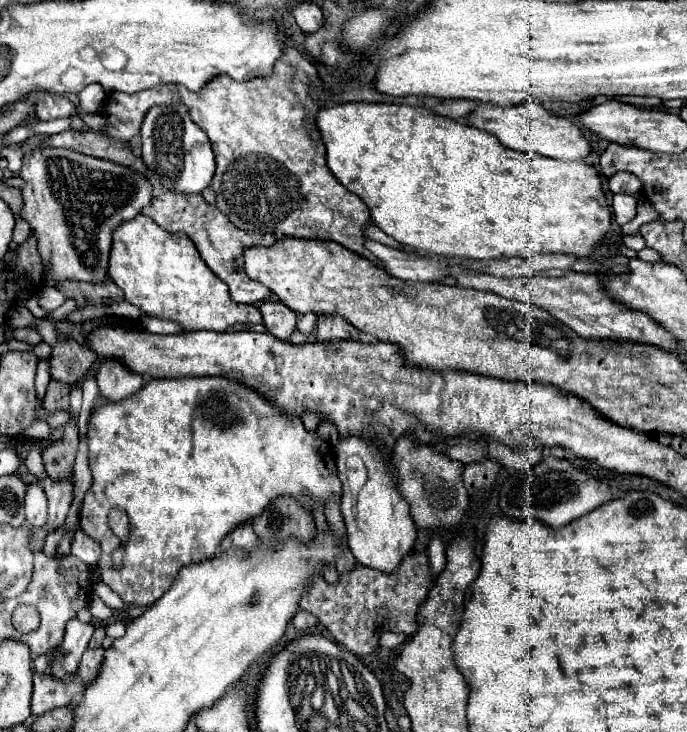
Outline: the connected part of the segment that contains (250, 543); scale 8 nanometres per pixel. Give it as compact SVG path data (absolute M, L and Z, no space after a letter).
M244 522L238 528L234 528L220 544L222 550L230 550L230 548L244 548L244 550L252 550L256 546L256 532L252 528L252 522Z

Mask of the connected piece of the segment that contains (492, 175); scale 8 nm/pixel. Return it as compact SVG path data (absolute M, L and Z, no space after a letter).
M366 102L366 104L326 106L326 108L320 108L316 126L326 144L326 160L328 160L328 168L332 170L332 174L350 192L360 196L360 200L370 210L372 222L404 246L412 246L412 248L424 250L428 254L468 258L468 260L502 258L502 256L536 256L536 254L546 254L546 252L566 252L566 254L576 254L576 256L584 258L584 256L592 254L592 248L604 238L604 234L610 228L610 210L608 210L606 196L600 188L600 174L584 160L560 162L554 158L538 156L538 154L524 154L518 150L508 150L490 132L478 130L474 126L458 124L456 120L448 120L446 116L432 116L432 112L428 112L428 108L406 106L406 104L368 104Z

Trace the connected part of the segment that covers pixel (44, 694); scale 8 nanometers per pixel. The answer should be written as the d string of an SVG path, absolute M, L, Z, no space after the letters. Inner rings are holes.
M70 674L64 680L56 680L52 676L34 676L34 716L40 716L52 708L78 704L84 696L86 684L78 674Z

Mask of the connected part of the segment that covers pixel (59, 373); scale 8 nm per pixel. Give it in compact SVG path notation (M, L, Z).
M76 340L64 342L64 344L52 344L52 356L50 356L50 366L52 366L52 378L72 386L76 382L84 380L84 374L88 368L92 368L98 362L98 354L84 346L78 344Z

